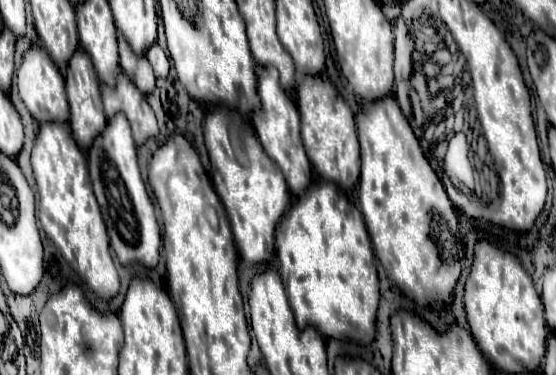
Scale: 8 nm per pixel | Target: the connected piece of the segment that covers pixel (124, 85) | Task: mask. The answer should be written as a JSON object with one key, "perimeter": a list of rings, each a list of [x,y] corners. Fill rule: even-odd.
{"perimeter":[[[121,69],[117,75],[117,87],[101,87],[101,95],[107,119],[111,119],[115,113],[123,113],[127,117],[135,145],[143,145],[147,139],[159,133],[157,117],[149,107],[145,95],[141,95],[141,91],[137,91],[137,87],[129,83],[129,77]]]}

